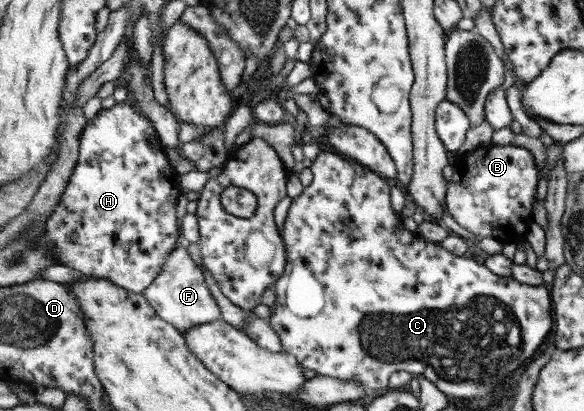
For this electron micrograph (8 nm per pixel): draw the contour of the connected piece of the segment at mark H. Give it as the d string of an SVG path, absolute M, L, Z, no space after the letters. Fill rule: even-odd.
M130 97L125 101L115 103L113 107L107 110L101 110L95 119L89 121L80 137L80 156L74 167L74 174L70 177L66 191L60 197L61 202L55 207L55 213L51 215L51 219L46 223L49 244L51 244L51 248L55 248L55 256L59 258L60 263L63 263L63 266L68 266L85 275L95 275L95 277L107 279L107 281L111 281L133 294L144 294L157 280L157 276L165 268L165 262L169 259L171 253L177 250L177 245L182 241L181 220L177 219L177 204L179 204L180 195L182 194L181 175L169 165L169 159L167 159L167 153L165 153L163 146L164 142L160 140L160 134L157 133L156 126L137 109L135 102Z

